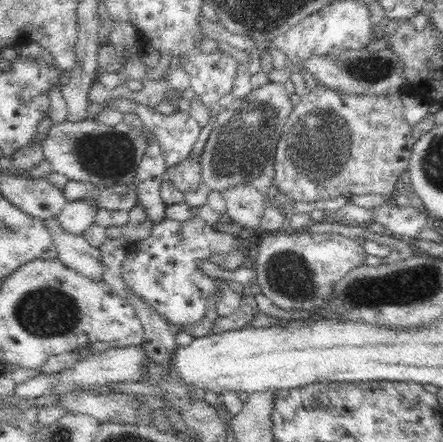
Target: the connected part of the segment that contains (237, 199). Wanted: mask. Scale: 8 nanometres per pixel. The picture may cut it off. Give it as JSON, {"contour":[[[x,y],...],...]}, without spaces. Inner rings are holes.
{"contour":[[[238,184],[222,192],[226,203],[226,213],[231,222],[253,232],[260,232],[260,222],[264,214],[265,196],[251,184]]]}

